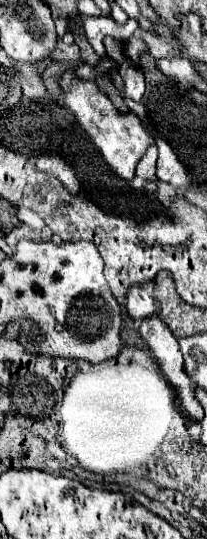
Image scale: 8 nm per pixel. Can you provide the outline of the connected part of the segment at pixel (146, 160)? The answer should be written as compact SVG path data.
M151 146L139 160L135 168L135 178L143 182L159 182L159 178L155 176L155 162L157 162L157 146Z

